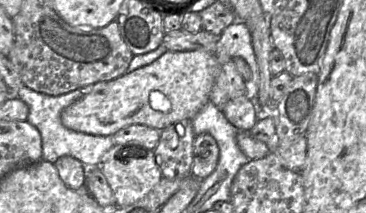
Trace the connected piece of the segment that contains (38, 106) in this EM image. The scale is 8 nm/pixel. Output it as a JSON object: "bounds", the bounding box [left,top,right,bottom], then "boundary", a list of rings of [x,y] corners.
{"bounds":[16,85,114,166],"boundary":[[[22,85],[16,92],[16,97],[24,101],[29,108],[26,121],[33,125],[40,133],[42,144],[42,159],[54,162],[62,156],[71,156],[79,160],[84,166],[100,166],[103,157],[114,146],[112,136],[91,135],[70,130],[63,126],[61,113],[73,102],[86,93],[86,88],[79,88],[66,94],[52,96],[36,92]]]}

